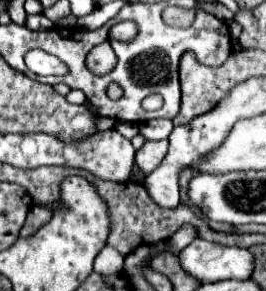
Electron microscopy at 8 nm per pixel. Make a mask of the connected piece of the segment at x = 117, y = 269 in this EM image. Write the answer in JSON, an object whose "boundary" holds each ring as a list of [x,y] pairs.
{"boundary":[[[105,245],[95,257],[95,271],[99,275],[119,275],[123,271],[123,255],[113,247]]]}

